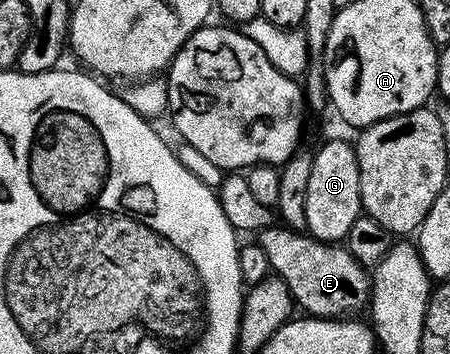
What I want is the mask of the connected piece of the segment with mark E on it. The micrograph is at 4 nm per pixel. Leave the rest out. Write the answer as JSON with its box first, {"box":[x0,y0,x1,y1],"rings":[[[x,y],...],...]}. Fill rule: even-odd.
{"box":[257,227,371,319],"rings":[[[286,227],[260,229],[257,244],[265,251],[267,264],[287,284],[291,290],[291,300],[303,308],[304,314],[324,319],[347,319],[359,308],[368,304],[371,295],[371,277],[368,270],[342,244],[318,241],[317,238]]]}

